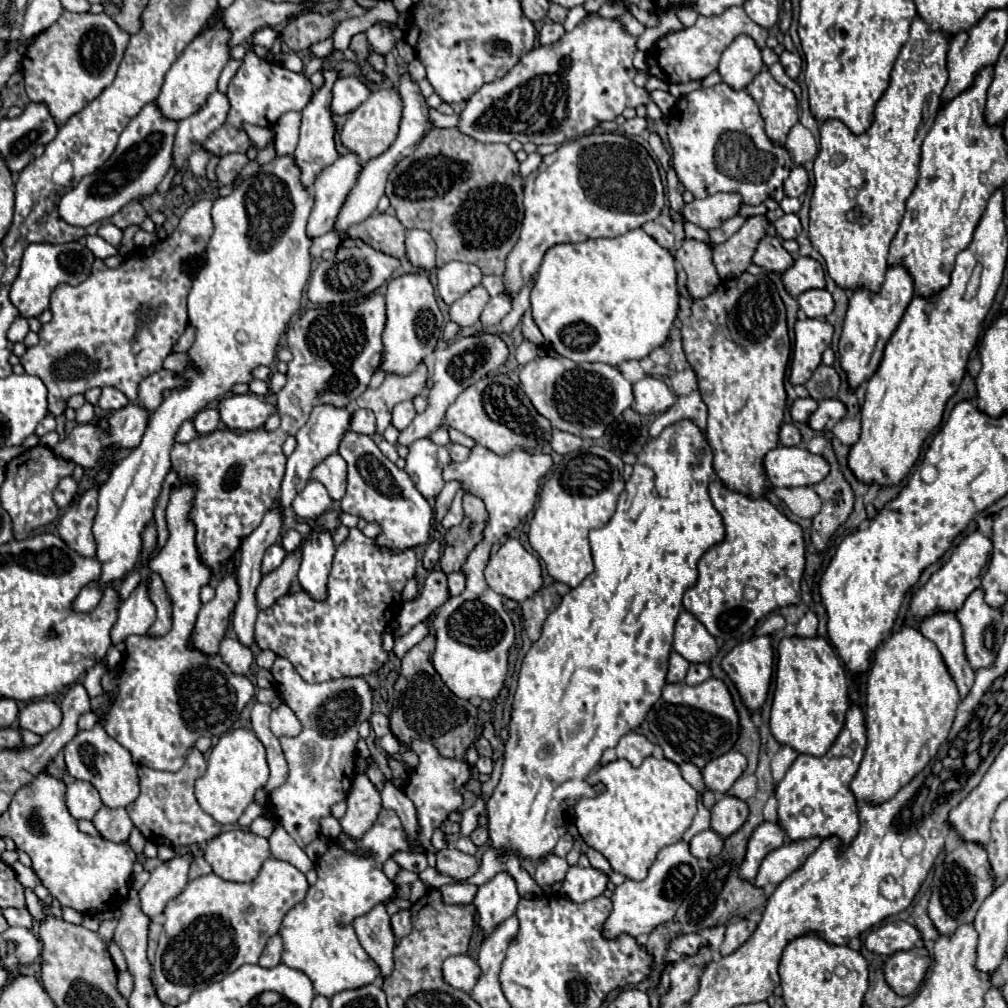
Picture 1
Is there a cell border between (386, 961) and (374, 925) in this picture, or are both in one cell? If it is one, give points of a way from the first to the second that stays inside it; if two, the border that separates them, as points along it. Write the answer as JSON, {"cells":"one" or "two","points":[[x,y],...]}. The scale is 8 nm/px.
{"cells":"one","points":[[387,943]]}

